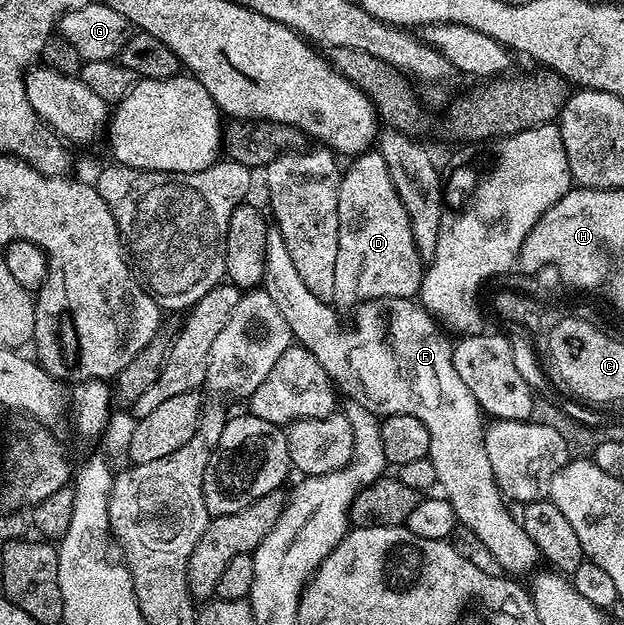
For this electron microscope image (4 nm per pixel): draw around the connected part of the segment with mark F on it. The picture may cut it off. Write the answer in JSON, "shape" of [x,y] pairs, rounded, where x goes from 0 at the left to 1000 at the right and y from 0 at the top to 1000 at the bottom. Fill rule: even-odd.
{"shape":[[[446,363],[429,365],[425,376],[425,434],[421,435],[418,461],[431,472],[431,478],[438,478],[438,485],[444,485],[444,498],[450,498],[450,504],[457,504],[457,517],[463,517],[468,541],[484,552],[487,558],[494,558],[508,574],[508,581],[514,581],[514,587],[521,587],[521,594],[529,600],[538,624],[548,634],[551,629],[553,634],[563,635],[556,638],[575,646],[579,651],[585,651],[593,661],[603,662],[609,669],[628,667],[633,661],[641,661],[643,664],[662,664],[668,670],[675,670],[675,677],[681,677],[681,685],[688,688],[688,722],[684,730],[689,731],[694,741],[694,754],[700,754],[700,776],[707,784],[708,794],[715,795],[716,803],[726,811],[731,835],[736,840],[752,843],[752,850],[758,850],[758,856],[764,856],[764,862],[771,862],[771,869],[777,869],[777,875],[784,875],[784,882],[796,894],[796,901],[803,901],[808,918],[832,920],[825,917],[845,915],[845,918],[849,918],[859,909],[856,904],[865,902],[864,883],[861,875],[854,875],[854,862],[848,862],[848,856],[841,856],[838,842],[829,832],[827,822],[824,827],[813,816],[816,813],[814,803],[806,790],[800,787],[800,774],[795,773],[790,760],[790,747],[784,747],[784,728],[777,728],[777,662],[769,654],[764,638],[758,638],[758,626],[752,626],[752,619],[745,619],[739,600],[732,600],[732,587],[726,587],[724,541],[712,531],[704,515],[671,486],[670,480],[657,475],[606,475],[596,482],[582,483],[580,488],[567,496],[569,515],[564,520],[548,520],[543,515],[542,504],[537,502],[540,499],[538,490],[508,478],[508,472],[502,472],[502,466],[495,459],[489,459],[489,446],[482,446],[482,440],[476,440],[476,427],[470,427],[468,410],[463,408],[463,395],[457,395],[457,382]]]}

